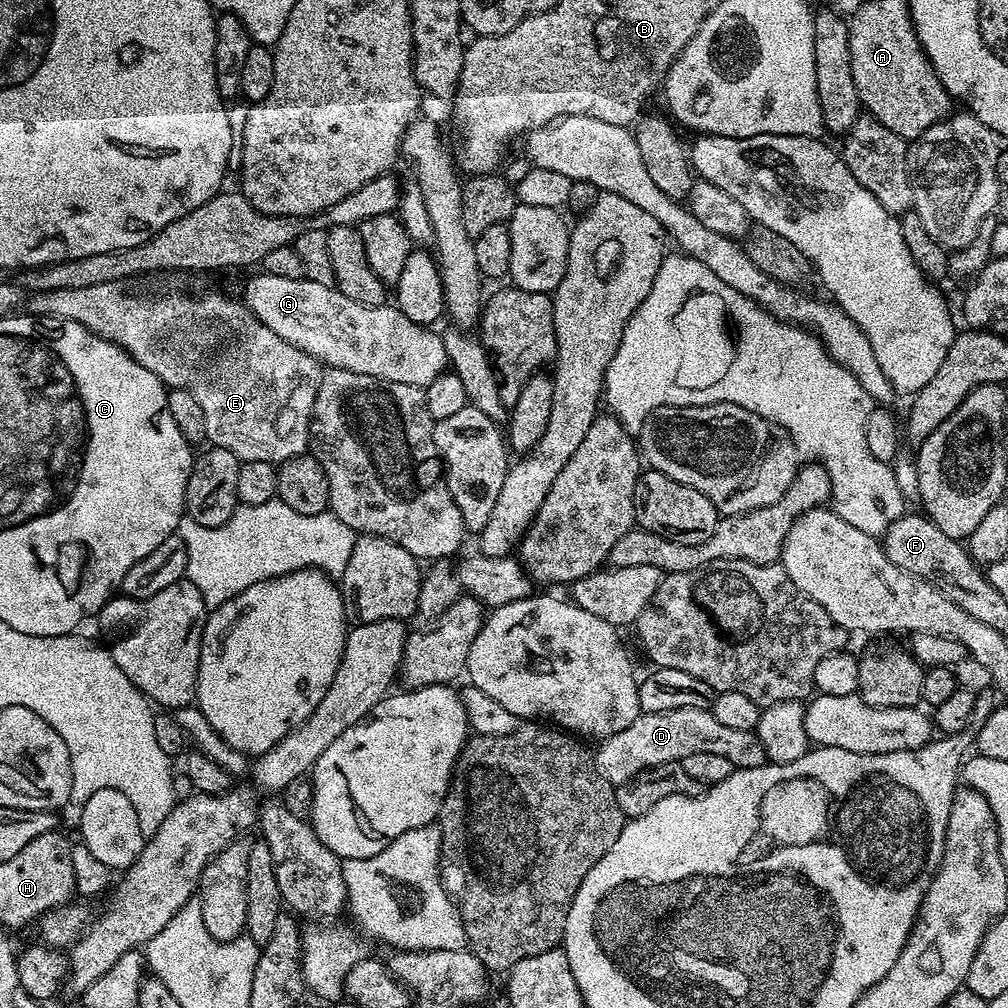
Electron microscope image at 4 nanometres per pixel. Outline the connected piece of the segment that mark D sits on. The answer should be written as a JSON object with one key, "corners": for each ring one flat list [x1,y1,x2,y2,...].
{"corners":[[683,708,665,712,645,712,626,730,599,741,594,748,594,759,598,774,613,786,634,778,642,770,654,766,675,764,689,754,718,754,730,758,733,769,753,768,766,762,764,747,755,731,734,730,722,726,718,718,707,708]]}

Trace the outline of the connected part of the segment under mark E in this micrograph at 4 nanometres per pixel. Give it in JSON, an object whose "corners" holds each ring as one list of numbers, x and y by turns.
{"corners":[[103,284,102,286,90,286,82,290,58,290,57,292,41,292,33,295,31,311,40,318,55,318,57,321,73,320,90,330,95,336,106,338,114,342,119,348,124,348,150,374,154,374,169,389,181,388,190,394,194,394,198,406,202,406,202,415,206,417,207,443,217,448,230,450,241,462,270,462,277,466,285,464,290,458,305,455,310,448,310,437,308,434,308,424,312,421,312,411,314,410,314,398,318,394,318,386,322,375,322,365,310,354,306,354,296,344,286,342,274,334,268,326,255,316,248,305,239,299,231,300,228,296,219,296,216,292,208,292,205,296,160,296,157,300,147,300,144,296,127,296,123,292,120,284]]}

